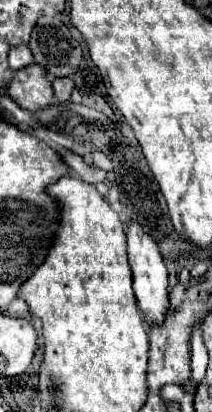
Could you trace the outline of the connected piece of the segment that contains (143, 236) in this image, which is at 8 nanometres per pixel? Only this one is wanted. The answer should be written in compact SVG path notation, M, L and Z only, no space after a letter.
M130 222L126 226L126 238L128 238L128 260L132 268L134 294L138 300L138 308L144 312L146 324L162 322L168 310L168 272L166 272L162 254L158 250L158 244L152 238L152 234L146 228L142 228L138 222Z

